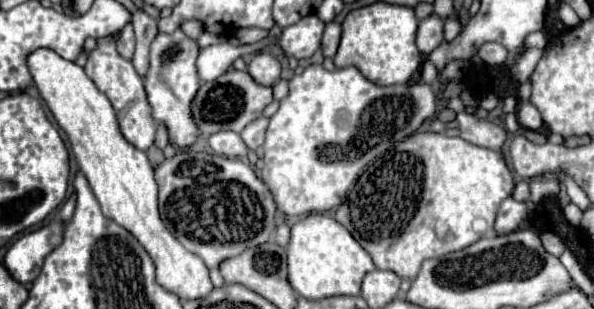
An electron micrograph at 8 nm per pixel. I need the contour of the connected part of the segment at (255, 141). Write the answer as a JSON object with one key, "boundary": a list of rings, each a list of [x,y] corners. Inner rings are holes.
{"boundary":[[[258,117],[256,121],[252,121],[244,131],[242,131],[242,139],[246,143],[248,149],[258,149],[264,143],[264,133],[268,127],[268,119],[266,117]]]}

